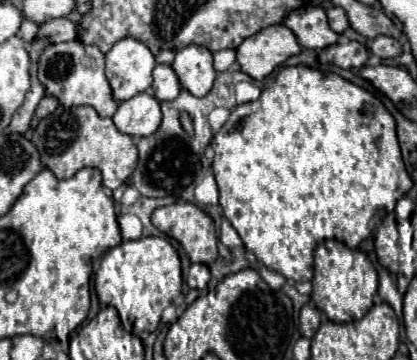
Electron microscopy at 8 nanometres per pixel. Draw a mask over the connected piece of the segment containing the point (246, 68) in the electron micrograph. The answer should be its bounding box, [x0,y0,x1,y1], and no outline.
[236,24,300,80]

